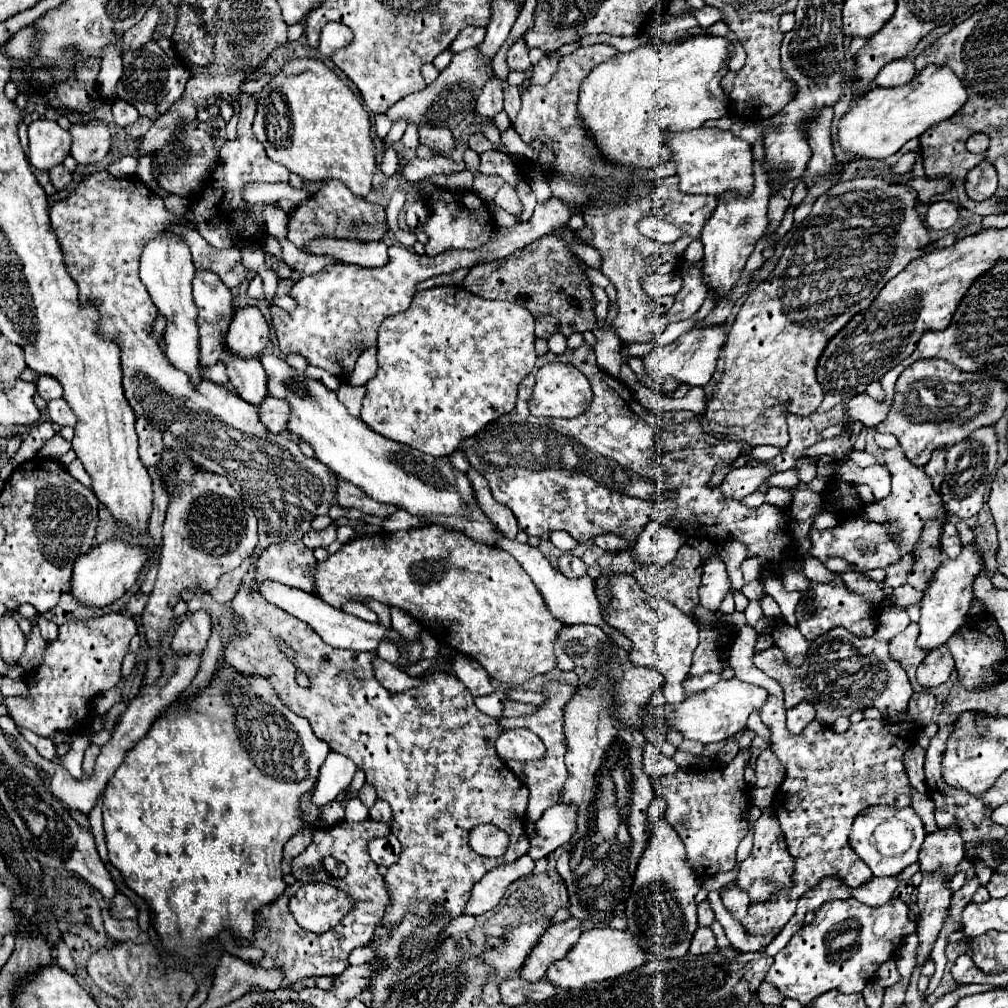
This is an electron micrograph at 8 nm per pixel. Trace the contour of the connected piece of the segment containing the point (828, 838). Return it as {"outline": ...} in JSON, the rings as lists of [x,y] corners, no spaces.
{"outline":[[[745,625],[743,629],[739,629],[733,647],[731,647],[731,657],[729,663],[735,669],[735,677],[753,685],[763,687],[769,693],[767,703],[761,707],[761,719],[763,723],[769,727],[771,731],[771,745],[773,745],[773,753],[779,757],[779,761],[785,765],[787,775],[785,781],[781,783],[781,787],[775,793],[773,799],[773,811],[777,813],[777,819],[781,823],[781,829],[785,833],[785,841],[787,841],[787,849],[789,853],[795,857],[795,869],[793,869],[793,887],[789,889],[789,895],[779,891],[773,899],[769,901],[751,901],[749,905],[749,913],[747,917],[741,921],[745,931],[749,935],[765,935],[765,933],[779,933],[785,923],[795,915],[797,909],[797,901],[809,891],[813,889],[821,879],[825,877],[839,877],[839,881],[847,887],[859,887],[861,883],[867,883],[873,873],[869,871],[869,867],[857,857],[857,853],[849,847],[849,831],[853,825],[853,819],[865,809],[865,807],[873,807],[873,805],[889,805],[889,807],[905,807],[911,803],[911,795],[909,795],[909,779],[903,767],[903,753],[911,747],[911,743],[903,737],[903,735],[915,735],[915,727],[917,725],[925,725],[931,721],[933,717],[933,709],[935,709],[935,695],[931,693],[915,693],[913,701],[909,701],[909,711],[907,711],[907,719],[905,723],[885,723],[885,721],[871,721],[871,719],[863,719],[861,723],[851,725],[845,733],[835,733],[833,729],[813,721],[809,723],[799,735],[791,735],[785,727],[785,707],[783,707],[783,695],[781,695],[781,687],[779,683],[773,683],[773,679],[769,679],[761,669],[753,667],[753,651],[755,651],[755,641],[757,641],[757,631],[749,625]]]}

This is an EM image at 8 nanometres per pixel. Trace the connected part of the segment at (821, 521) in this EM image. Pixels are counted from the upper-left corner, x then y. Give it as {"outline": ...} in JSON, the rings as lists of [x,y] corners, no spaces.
{"outline":[[[821,509],[819,515],[815,517],[813,527],[817,527],[817,529],[827,529],[827,527],[835,527],[837,523],[839,523],[839,519],[837,519],[837,515],[835,515],[833,509]]]}

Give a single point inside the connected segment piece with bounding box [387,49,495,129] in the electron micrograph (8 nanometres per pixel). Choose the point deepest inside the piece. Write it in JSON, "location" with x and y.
{"location":[452,97]}

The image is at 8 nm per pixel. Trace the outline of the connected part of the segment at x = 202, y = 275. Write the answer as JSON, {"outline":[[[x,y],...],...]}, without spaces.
{"outline":[[[195,271],[195,279],[193,279],[193,297],[195,303],[199,307],[199,343],[201,343],[201,365],[203,367],[211,367],[219,361],[221,353],[223,353],[223,341],[229,329],[229,323],[233,319],[235,307],[233,307],[233,295],[230,289],[227,289],[217,275],[209,273],[209,271]]]}

